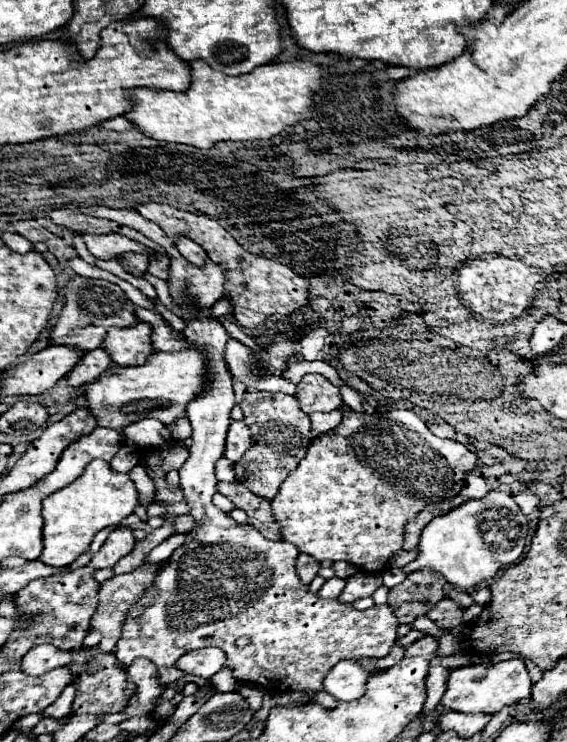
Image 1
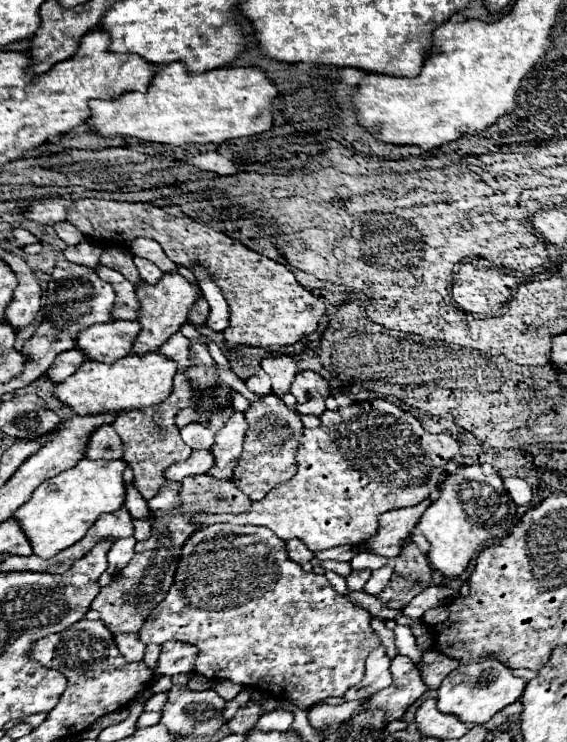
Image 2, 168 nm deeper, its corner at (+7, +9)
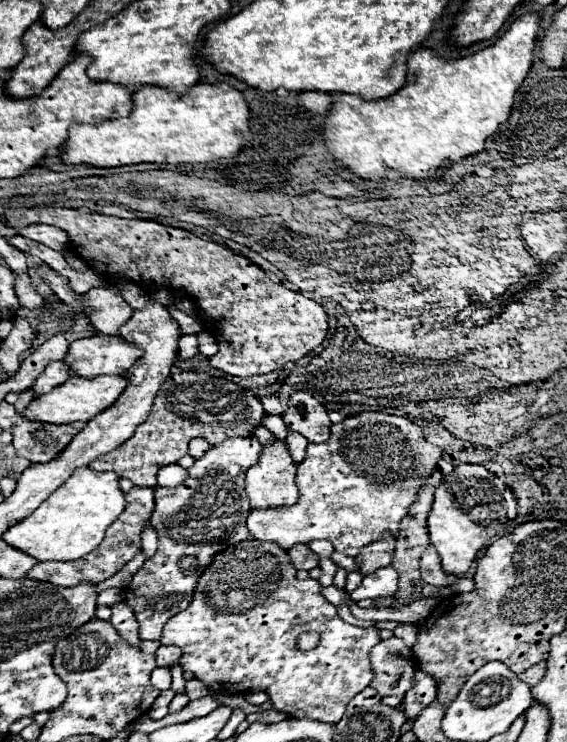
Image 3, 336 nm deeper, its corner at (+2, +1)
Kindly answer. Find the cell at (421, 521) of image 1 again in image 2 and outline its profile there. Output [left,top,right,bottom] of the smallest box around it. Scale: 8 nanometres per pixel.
[362,507,418,557]

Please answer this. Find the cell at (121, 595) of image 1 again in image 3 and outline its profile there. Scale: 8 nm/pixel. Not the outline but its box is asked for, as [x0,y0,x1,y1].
[125,435,261,639]

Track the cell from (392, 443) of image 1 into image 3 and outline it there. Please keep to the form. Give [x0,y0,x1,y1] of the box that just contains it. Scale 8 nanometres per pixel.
[249,411,443,557]

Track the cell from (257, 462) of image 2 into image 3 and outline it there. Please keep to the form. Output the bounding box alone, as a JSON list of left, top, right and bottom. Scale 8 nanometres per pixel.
[245,437,299,509]

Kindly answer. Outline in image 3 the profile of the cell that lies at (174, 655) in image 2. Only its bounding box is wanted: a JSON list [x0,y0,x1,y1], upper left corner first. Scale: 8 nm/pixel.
[155,645,181,667]

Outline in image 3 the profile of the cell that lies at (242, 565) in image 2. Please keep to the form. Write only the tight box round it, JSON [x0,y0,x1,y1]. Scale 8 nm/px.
[161,539,381,723]

